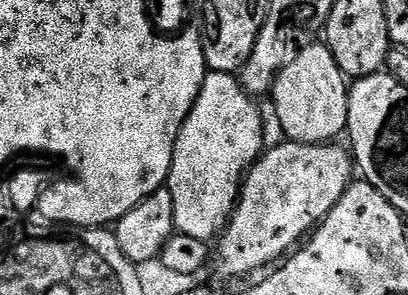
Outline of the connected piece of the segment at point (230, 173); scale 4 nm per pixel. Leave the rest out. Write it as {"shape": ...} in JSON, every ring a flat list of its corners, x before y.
{"shape":[[213,71,204,76,196,104,190,109,178,133,166,184,174,201,174,225,179,234,212,241,228,226,228,220,232,218,232,208,240,197,240,185,244,182,245,174,266,147,264,119,260,116,256,103,257,100,240,86,240,80,235,74]]}

